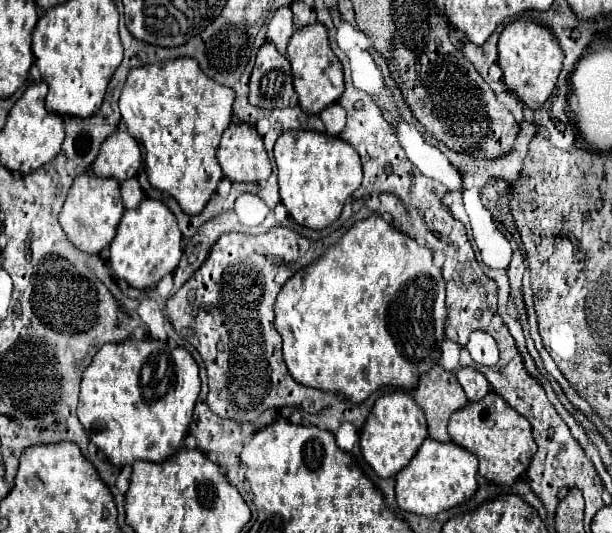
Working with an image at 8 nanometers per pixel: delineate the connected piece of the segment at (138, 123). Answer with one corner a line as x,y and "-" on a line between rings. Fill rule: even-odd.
193,58
133,68
121,92
119,108
127,132
141,144
149,182
169,192
187,214
199,214
223,178
215,158
219,138
231,124
235,92
205,76

